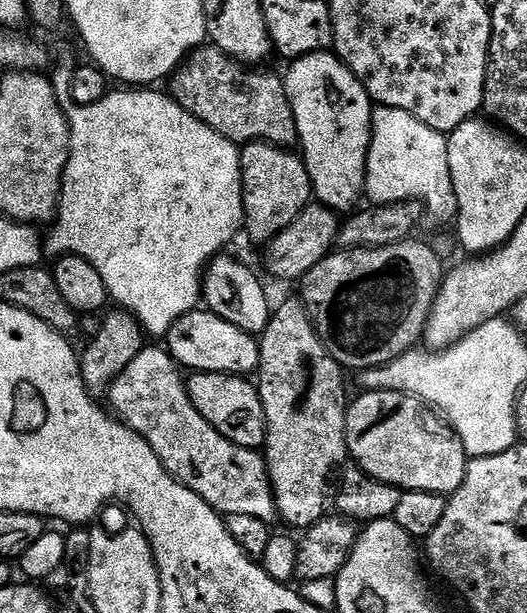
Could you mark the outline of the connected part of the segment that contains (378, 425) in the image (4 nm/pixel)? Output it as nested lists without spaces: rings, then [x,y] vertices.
[[[379,390],[361,393],[346,408],[347,439],[350,458],[373,479],[399,487],[403,491],[437,492],[449,496],[459,489],[468,467],[468,456],[460,437],[434,410],[413,395],[398,391]]]

